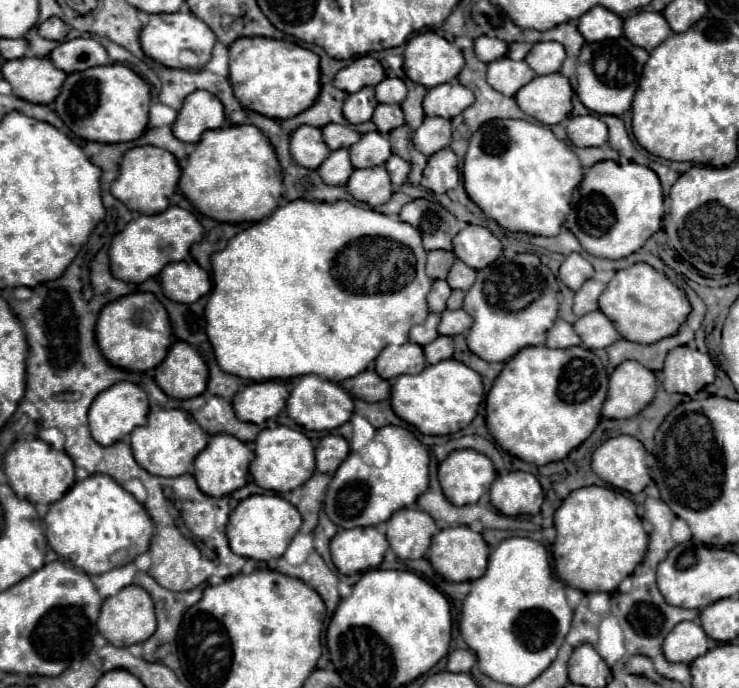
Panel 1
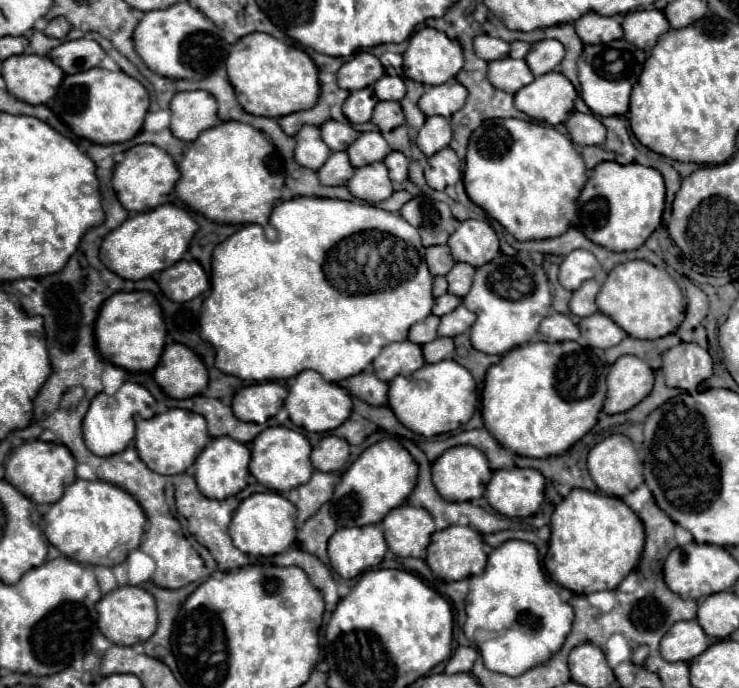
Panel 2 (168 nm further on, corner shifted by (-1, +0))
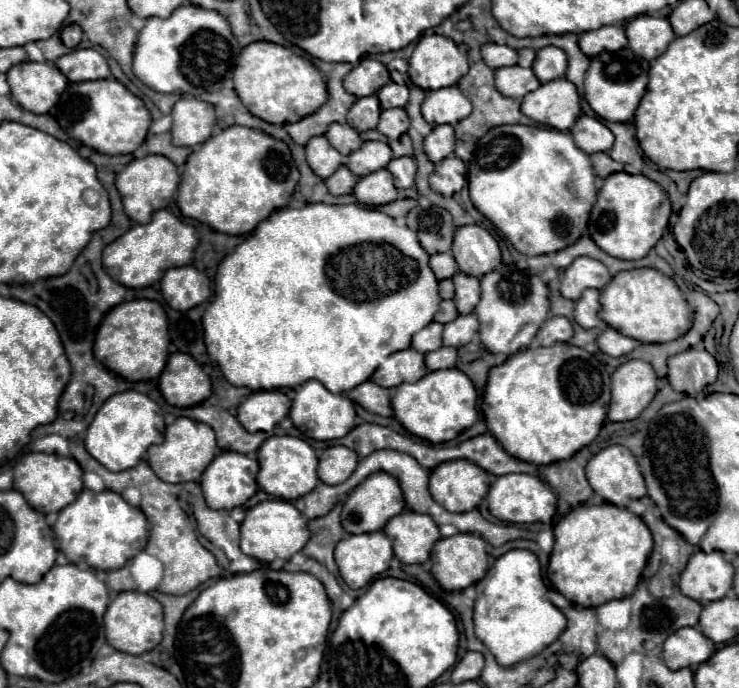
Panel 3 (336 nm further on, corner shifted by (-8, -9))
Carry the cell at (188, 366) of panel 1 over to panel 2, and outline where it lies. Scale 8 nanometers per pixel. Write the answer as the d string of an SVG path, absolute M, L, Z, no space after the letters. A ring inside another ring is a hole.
M169 344L153 372L155 382L171 398L191 398L205 390L207 368L201 358L183 344Z

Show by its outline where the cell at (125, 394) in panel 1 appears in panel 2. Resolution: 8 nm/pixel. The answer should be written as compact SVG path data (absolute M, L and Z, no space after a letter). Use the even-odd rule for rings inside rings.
M125 382L113 396L107 396L105 392L97 394L91 400L91 406L83 420L85 444L97 456L111 456L111 454L123 452L125 446L135 436L135 416L151 418L155 414L153 406L155 406L155 398L149 394L147 388L143 388L141 384L135 384L135 382ZM111 400L115 400L115 404L111 404Z

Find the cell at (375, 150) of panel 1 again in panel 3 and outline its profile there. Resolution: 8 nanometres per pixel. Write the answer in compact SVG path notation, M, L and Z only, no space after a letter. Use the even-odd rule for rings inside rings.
M366 141L358 151L352 151L348 155L346 165L348 165L348 169L352 169L352 173L356 173L358 177L364 177L372 171L386 167L390 159L392 159L392 151L390 151L388 143Z

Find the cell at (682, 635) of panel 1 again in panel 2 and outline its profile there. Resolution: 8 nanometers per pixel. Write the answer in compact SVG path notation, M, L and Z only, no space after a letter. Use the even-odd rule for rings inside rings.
M683 620L669 628L661 640L661 656L667 662L691 662L693 656L699 656L709 648L711 638L703 632L697 620Z

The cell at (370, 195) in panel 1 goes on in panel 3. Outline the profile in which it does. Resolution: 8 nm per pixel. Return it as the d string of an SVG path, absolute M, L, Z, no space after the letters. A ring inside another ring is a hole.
M378 169L376 173L364 175L358 179L354 187L354 195L364 205L386 205L398 199L398 189L392 183L392 175L388 169Z

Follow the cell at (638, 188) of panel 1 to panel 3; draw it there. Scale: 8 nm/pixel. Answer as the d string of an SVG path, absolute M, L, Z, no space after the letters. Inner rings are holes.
M612 173L604 179L598 201L592 207L588 231L600 249L618 259L642 259L669 226L668 193L644 175Z

